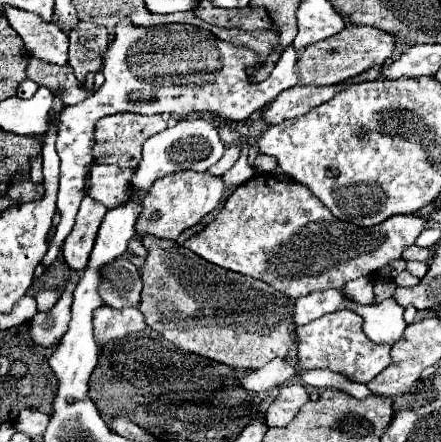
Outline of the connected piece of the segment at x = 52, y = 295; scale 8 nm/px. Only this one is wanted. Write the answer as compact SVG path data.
M43 289L43 291L37 293L35 299L37 299L37 309L39 311L45 311L45 309L51 309L51 305L57 303L59 293L55 289Z

